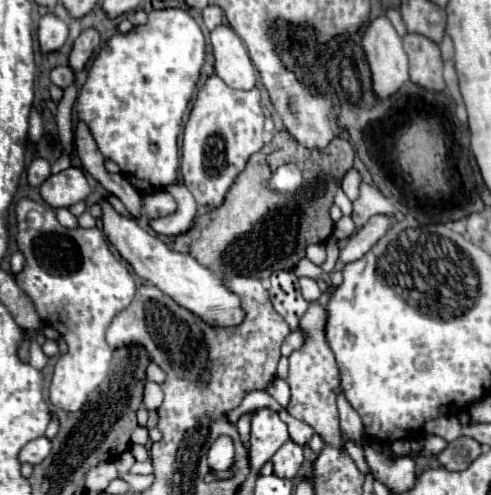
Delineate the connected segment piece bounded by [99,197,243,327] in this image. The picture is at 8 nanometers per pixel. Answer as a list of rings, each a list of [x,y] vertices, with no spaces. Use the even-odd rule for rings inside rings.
[[[105,197],[99,199],[99,205],[103,211],[101,221],[103,221],[103,233],[105,233],[107,241],[121,253],[121,257],[133,267],[133,271],[141,279],[145,279],[151,285],[155,285],[157,289],[161,289],[165,295],[175,299],[181,307],[189,309],[191,313],[199,315],[209,325],[231,327],[231,325],[237,325],[243,321],[241,301],[235,293],[231,293],[223,285],[223,277],[213,275],[207,267],[199,265],[191,255],[173,251],[157,235],[151,235],[145,229],[141,229],[135,219],[119,215]]]

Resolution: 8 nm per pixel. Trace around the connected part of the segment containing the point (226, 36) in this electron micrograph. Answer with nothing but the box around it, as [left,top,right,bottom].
[211,25,257,89]

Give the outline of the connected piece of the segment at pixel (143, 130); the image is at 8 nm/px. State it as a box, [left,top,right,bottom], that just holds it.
[77,11,205,195]

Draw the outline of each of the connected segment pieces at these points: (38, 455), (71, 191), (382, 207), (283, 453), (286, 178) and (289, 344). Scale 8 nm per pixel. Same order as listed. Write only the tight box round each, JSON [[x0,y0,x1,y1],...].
[[19,437,51,465],[41,167,89,207],[353,183,395,227],[271,441,303,479],[269,163,303,193],[281,329,303,357]]

